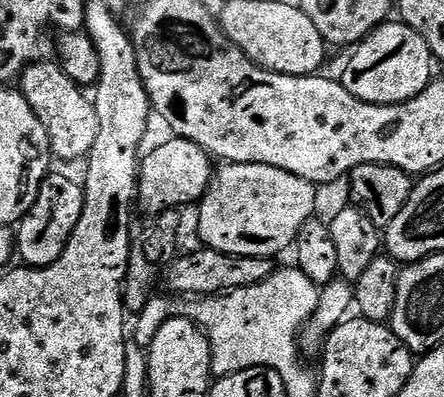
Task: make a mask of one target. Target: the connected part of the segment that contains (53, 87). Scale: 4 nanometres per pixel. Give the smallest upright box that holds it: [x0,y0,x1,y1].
[18,61,98,160]

